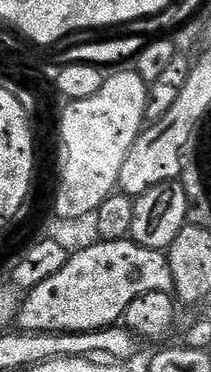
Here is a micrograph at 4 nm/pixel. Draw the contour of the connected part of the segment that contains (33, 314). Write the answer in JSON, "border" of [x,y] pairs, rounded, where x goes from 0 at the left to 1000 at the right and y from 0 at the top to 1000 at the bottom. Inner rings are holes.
{"border":[[[616,645],[464,648],[393,675],[341,680],[265,739],[123,782],[90,817],[81,876],[147,898],[498,887],[578,858],[649,796],[687,796],[687,785],[810,790],[825,777],[801,699],[777,675],[687,667]]]}

